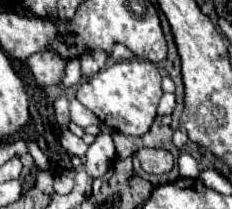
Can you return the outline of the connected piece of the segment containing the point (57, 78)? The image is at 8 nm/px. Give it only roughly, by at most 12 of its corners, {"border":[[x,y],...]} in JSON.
{"border":[[54,51],[28,59],[38,85],[58,85],[66,59]]}

